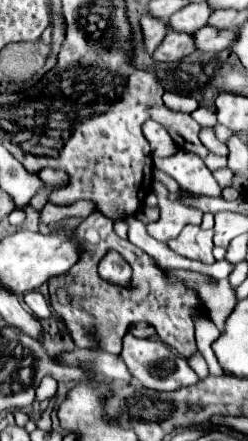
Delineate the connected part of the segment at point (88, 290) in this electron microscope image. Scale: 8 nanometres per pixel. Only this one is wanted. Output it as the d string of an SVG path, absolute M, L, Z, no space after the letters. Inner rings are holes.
M91 213L87 219L83 219L77 227L77 243L83 249L79 263L75 267L71 267L71 271L67 271L67 275L59 275L59 277L51 279L51 305L59 313L59 317L63 317L63 321L67 323L77 347L93 347L95 341L87 337L85 327L95 327L95 331L99 335L97 347L101 347L107 353L119 355L121 341L123 341L123 335L127 333L127 329L133 323L145 321L145 323L153 325L157 331L157 337L165 345L173 347L181 357L189 359L197 353L195 319L207 317L207 307L195 289L189 289L181 279L163 271L151 255L147 255L145 251L141 251L127 239L119 239L113 231L113 223L105 215ZM111 249L131 251L135 289L127 291L119 285L105 283L99 277L99 273L97 273L99 259L103 259L103 255L107 255L107 251L111 251ZM65 277L67 277L67 297L61 299L57 289L65 281Z

